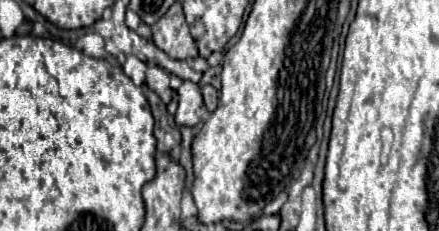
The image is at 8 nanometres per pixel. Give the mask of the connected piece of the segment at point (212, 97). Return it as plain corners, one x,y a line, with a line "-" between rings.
204,86
202,96
204,96
204,104
206,104
208,112
214,112
218,106
218,90
214,86

